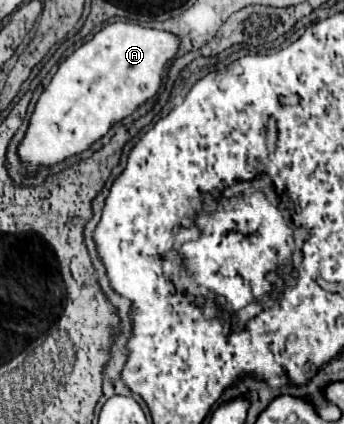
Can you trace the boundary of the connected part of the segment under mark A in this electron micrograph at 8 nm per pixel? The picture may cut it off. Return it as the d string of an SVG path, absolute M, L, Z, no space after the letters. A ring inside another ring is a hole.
M115 22L99 30L89 42L77 48L57 70L41 94L19 156L27 174L39 166L53 166L67 156L85 152L95 140L107 134L113 122L129 116L135 108L157 94L161 74L177 54L177 36L143 28L129 22Z

